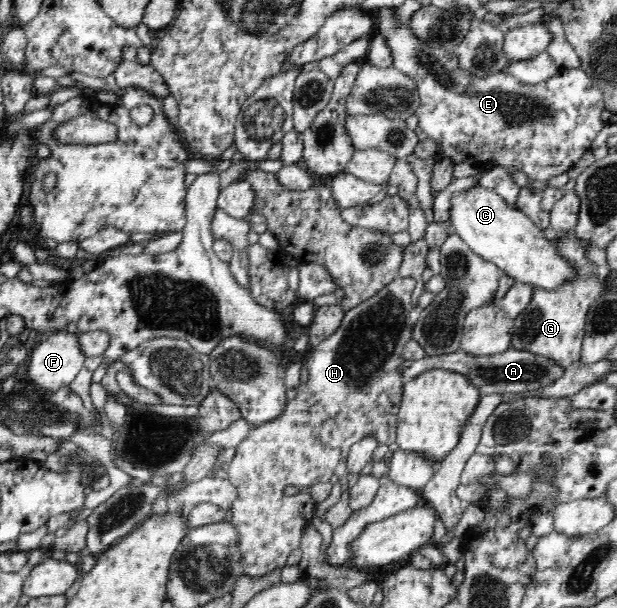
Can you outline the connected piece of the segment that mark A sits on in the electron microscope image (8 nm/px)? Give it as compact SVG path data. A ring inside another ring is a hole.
M512 347L502 353L486 356L470 355L464 351L446 354L433 357L426 356L415 361L403 359L403 363L399 366L403 384L418 378L418 375L426 371L442 369L466 376L470 383L479 389L481 395L488 395L488 393L520 393L546 387L546 385L550 385L566 373L566 370L560 364L556 364L552 358L548 360L536 355L536 353L518 351Z

